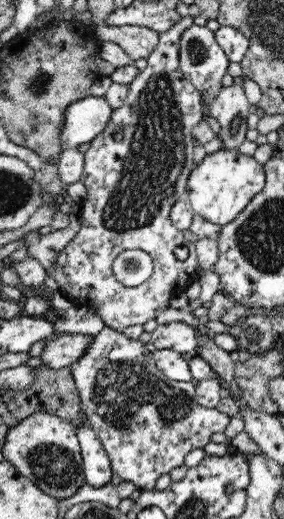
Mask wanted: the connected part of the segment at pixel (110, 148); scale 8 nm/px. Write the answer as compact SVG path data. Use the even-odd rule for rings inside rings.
M184 17L179 23L176 23L172 28L169 28L166 32L159 34L158 46L150 53L147 58L147 67L138 73L138 76L129 84L129 91L124 106L112 111L108 124L104 126L105 130L98 134L91 142L90 147L85 152L85 163L83 166L83 173L80 181L83 182L86 188L86 197L82 200L80 206L77 207L78 217L80 217L80 226L76 230L76 236L64 246L57 256L57 263L55 264L54 278L58 286L63 290L64 296L68 296L69 300L74 303L74 306L88 306L94 309L106 323L106 327L112 328L117 332L122 333L126 328L132 326L132 324L146 324L148 320L154 320L157 316L160 316L161 312L164 312L170 307L170 300L172 298L182 294L183 291L192 284L195 280L198 280L198 261L197 256L194 253L188 255L184 260L176 258L174 255L174 249L178 246L185 244L182 231L173 225L170 218L170 211L172 206L176 204L177 200L184 198L186 192L188 176L192 172L192 168L195 167L192 153L195 147L195 143L191 136L193 128L202 120L202 100L201 94L196 90L196 87L186 78L184 78L178 62L178 48L180 48L180 34L184 32L185 28L188 28L194 24L192 17ZM128 249L140 249L152 257L154 263L151 276L144 283L136 285L134 287L126 287L116 278L113 274L113 260L124 251Z

